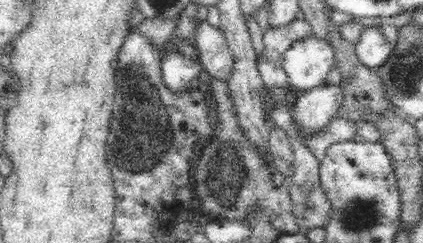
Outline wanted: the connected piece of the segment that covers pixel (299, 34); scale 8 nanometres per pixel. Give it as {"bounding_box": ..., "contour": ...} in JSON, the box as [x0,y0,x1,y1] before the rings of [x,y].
{"bounding_box":[258,19,312,88],"contour":[[[294,19],[280,29],[269,27],[264,32],[264,51],[258,54],[258,70],[266,87],[290,88],[288,75],[283,69],[283,53],[296,41],[312,35],[312,26],[305,19]]]}

